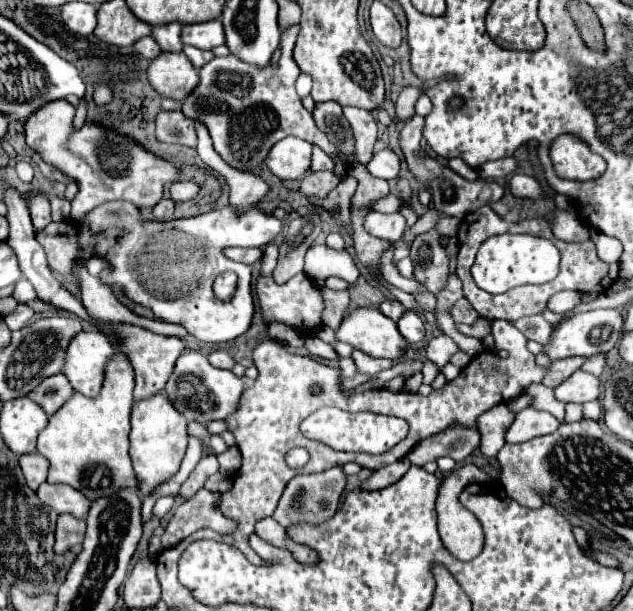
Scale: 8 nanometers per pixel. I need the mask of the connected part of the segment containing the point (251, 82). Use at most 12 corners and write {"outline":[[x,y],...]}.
{"outline":[[292,48],[266,68],[234,54],[200,68],[182,102],[236,170],[258,170],[270,148],[300,136],[344,168],[302,106]]}

